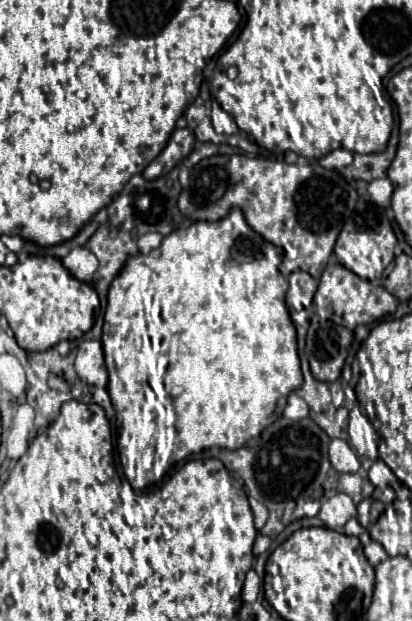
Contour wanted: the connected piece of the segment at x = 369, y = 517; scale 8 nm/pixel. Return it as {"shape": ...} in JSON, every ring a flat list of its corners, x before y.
{"shape":[[372,498,363,500,363,502,357,506,357,510,359,510,357,520,359,520,359,524,361,524,363,528,369,528,370,524,377,521,384,507,384,504,379,500]]}

